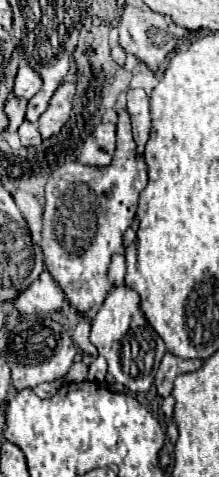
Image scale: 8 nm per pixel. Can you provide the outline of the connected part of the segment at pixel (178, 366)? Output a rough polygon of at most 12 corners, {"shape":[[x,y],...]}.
{"shape":[[166,352],[156,374],[162,398],[172,392],[178,374],[194,372],[202,360],[182,360]]}

